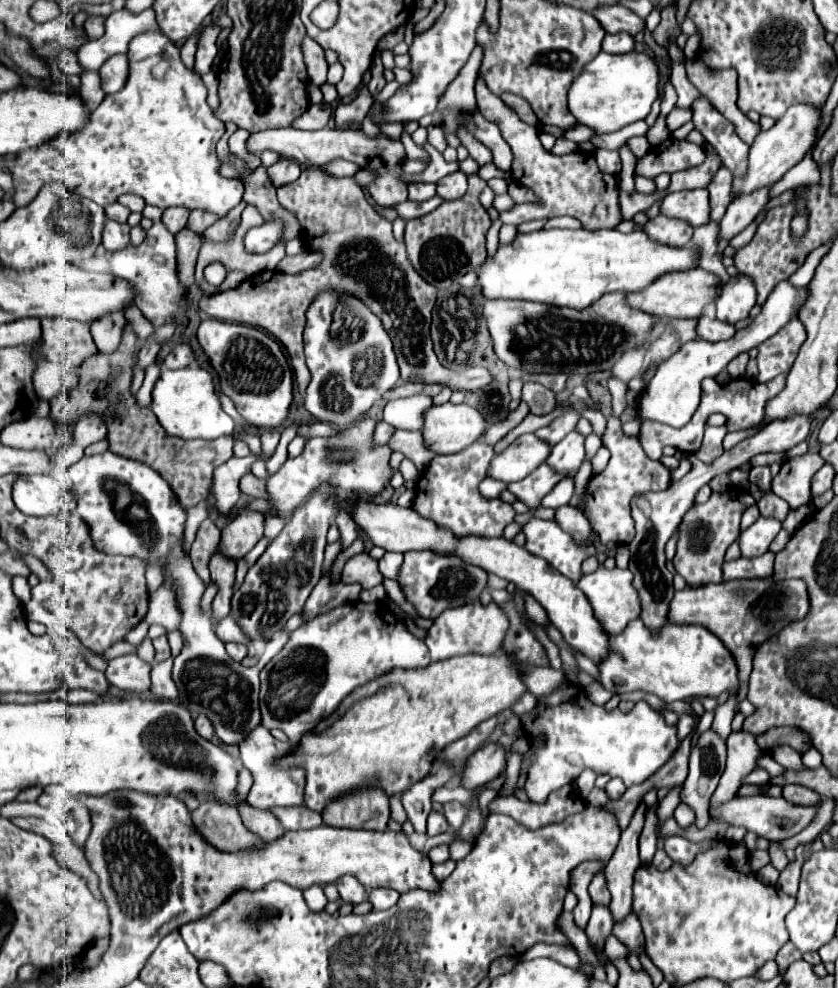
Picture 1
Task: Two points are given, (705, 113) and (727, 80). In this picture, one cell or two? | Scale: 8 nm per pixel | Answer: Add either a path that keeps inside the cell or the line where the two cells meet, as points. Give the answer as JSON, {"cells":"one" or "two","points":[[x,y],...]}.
{"cells":"two","points":[[702,95],[708,97],[709,102],[727,120],[730,120],[735,125],[739,138],[750,145]]}

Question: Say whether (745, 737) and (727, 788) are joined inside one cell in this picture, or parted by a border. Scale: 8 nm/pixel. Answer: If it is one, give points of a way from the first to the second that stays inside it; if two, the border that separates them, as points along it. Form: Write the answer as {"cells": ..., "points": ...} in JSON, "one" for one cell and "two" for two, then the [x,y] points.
{"cells":"one","points":[[744,756]]}

